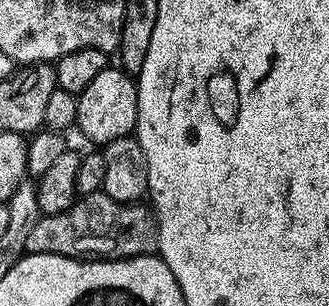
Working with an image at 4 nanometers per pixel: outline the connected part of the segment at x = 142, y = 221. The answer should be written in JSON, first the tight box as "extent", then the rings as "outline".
{"extent":[25,190,157,259],"outline":[[[100,190],[80,196],[63,213],[42,215],[39,221],[35,221],[35,229],[31,229],[27,236],[25,249],[31,255],[66,255],[68,259],[134,259],[136,255],[151,255],[157,251],[157,220],[148,206],[141,203],[120,203],[105,194],[104,190]]]}

